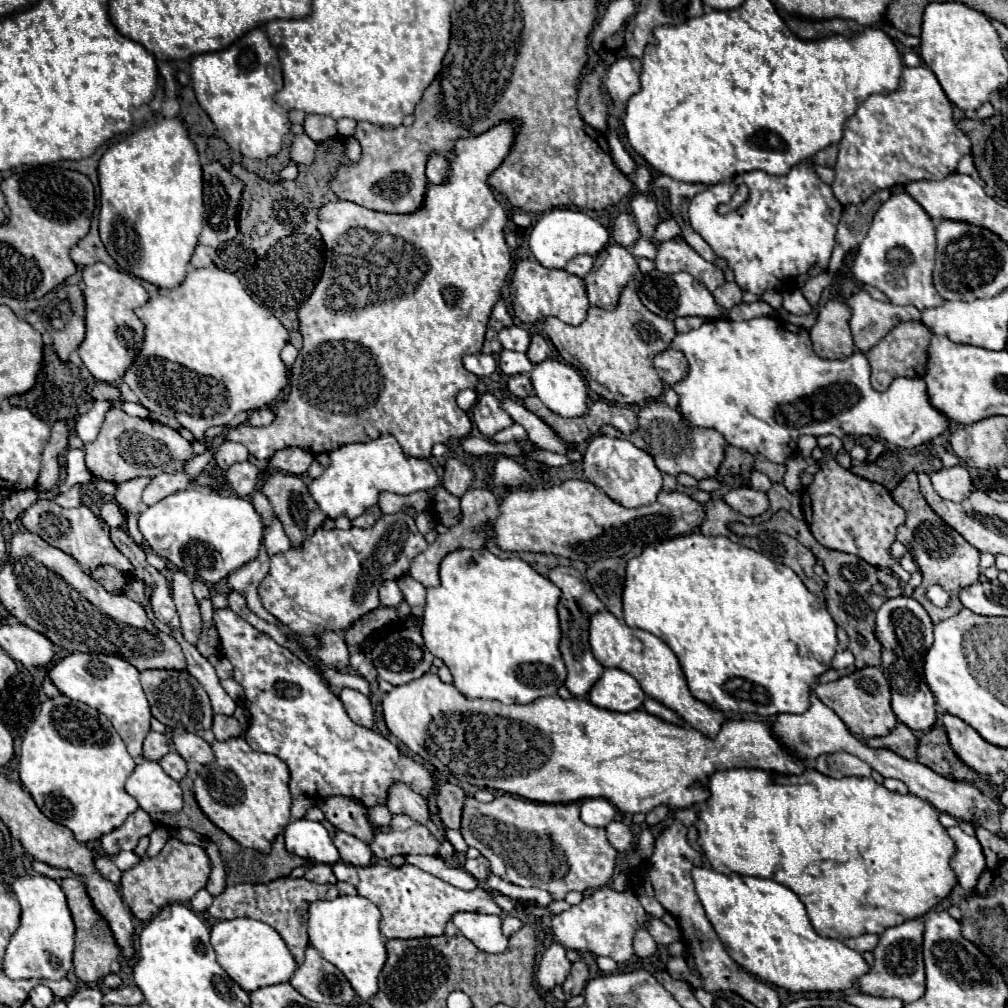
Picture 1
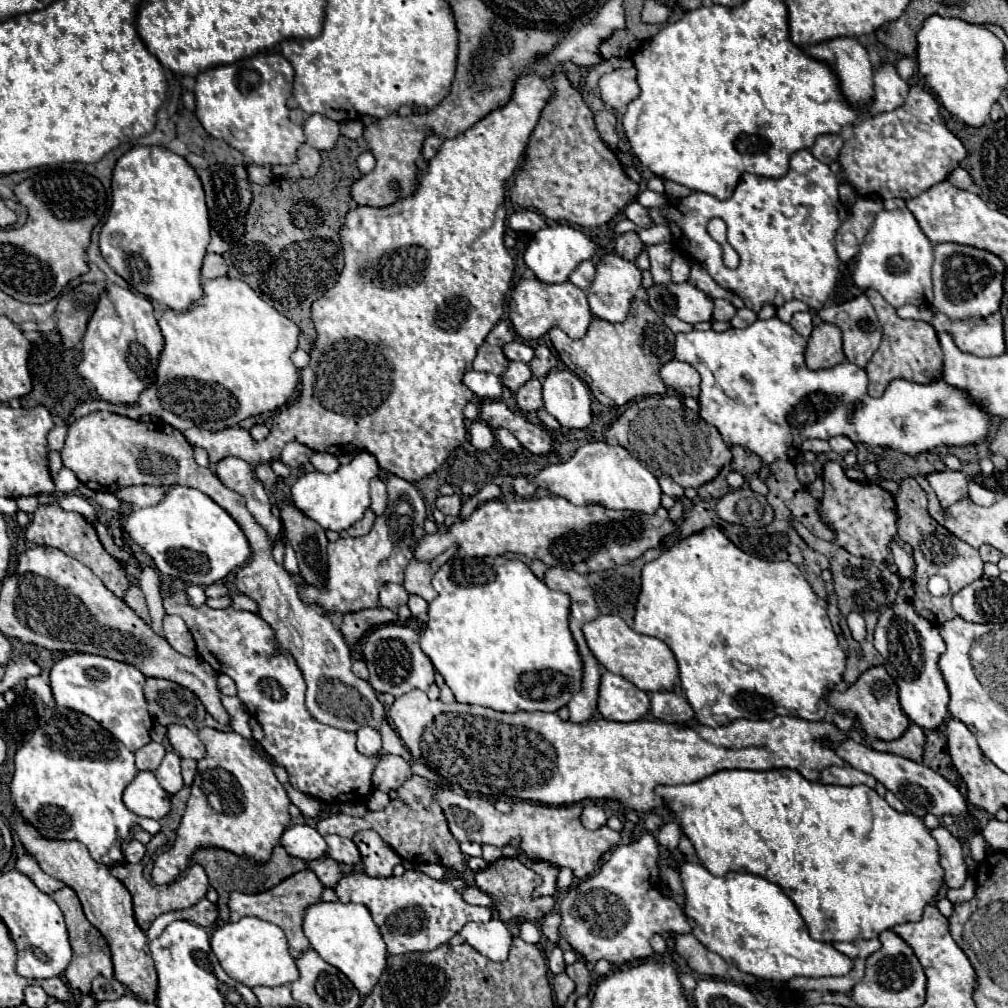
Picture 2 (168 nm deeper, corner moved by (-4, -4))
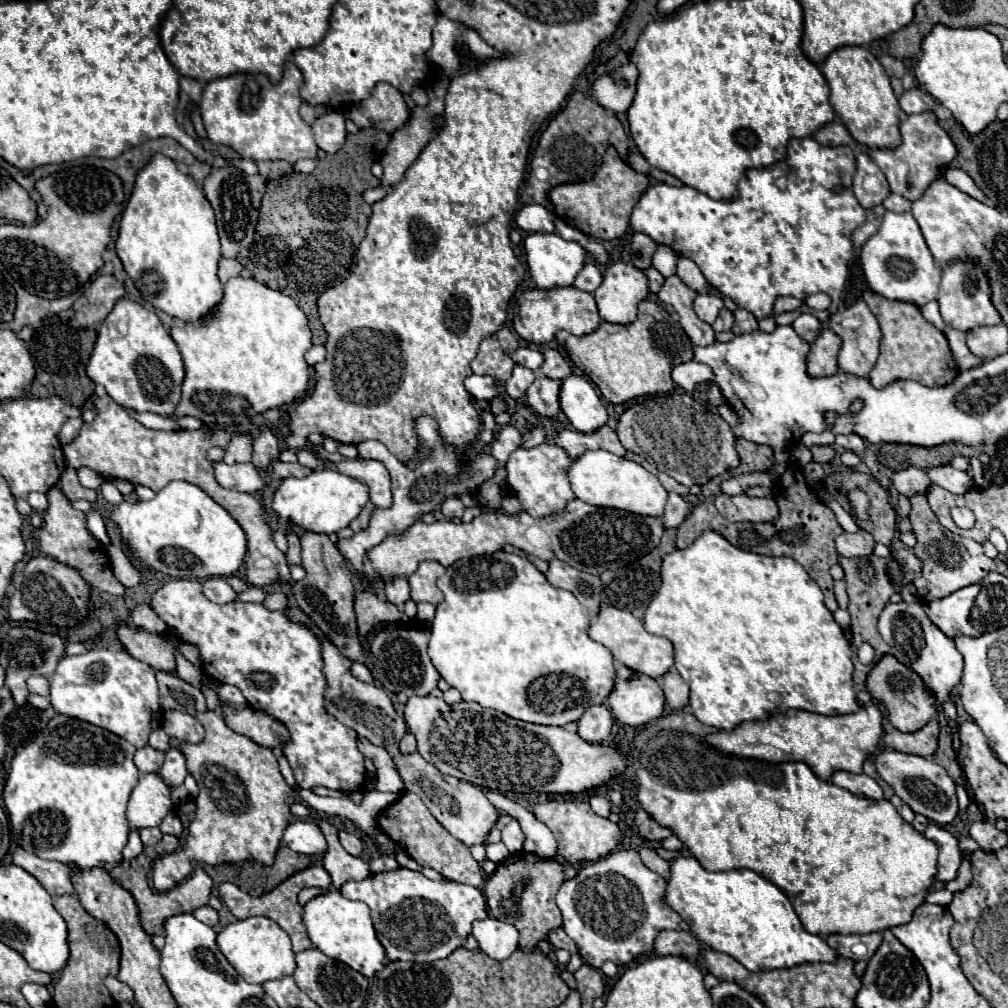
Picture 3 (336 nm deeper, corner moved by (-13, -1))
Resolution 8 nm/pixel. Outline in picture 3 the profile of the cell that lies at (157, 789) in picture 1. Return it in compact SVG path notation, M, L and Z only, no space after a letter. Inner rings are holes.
M147 773L131 791L127 819L135 829L157 827L173 809L171 791L157 773Z

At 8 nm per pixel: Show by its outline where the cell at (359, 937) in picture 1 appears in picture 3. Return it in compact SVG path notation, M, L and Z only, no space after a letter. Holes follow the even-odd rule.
M331 891L327 895L315 897L305 905L303 915L307 935L313 941L313 945L323 951L327 957L333 957L341 963L347 963L351 969L359 971L365 977L373 977L377 971L381 971L387 963L385 947L377 939L369 907L361 901L349 901L339 891Z

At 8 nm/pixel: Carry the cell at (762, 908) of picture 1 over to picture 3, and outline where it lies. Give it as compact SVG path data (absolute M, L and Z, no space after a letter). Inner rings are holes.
M693 855L671 861L665 901L689 923L695 937L707 947L727 953L749 971L787 969L803 963L833 963L837 951L825 939L807 933L785 893L751 869L707 871Z

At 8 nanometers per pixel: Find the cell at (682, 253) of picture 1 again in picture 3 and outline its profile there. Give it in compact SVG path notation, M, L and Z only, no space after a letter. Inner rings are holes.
M679 257L677 263L677 275L683 279L683 283L699 293L699 267L689 257Z

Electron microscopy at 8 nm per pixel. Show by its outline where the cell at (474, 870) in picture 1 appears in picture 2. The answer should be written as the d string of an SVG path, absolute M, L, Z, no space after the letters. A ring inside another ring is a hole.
M498 858L496 862L488 864L486 870L480 870L476 874L476 886L482 892L486 892L488 896L494 898L494 906L496 906L496 910L500 914L500 920L510 928L512 936L520 934L520 924L522 922L526 922L526 920L530 920L530 922L540 920L540 918L544 918L546 914L550 914L554 910L556 900L552 896L532 898L532 890L536 886L540 886L540 884L542 884L542 878L534 870L530 870L528 866L524 866L518 858ZM514 918L518 922L510 924Z

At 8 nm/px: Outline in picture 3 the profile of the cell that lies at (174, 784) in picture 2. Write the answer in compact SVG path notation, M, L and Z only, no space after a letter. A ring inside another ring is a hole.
M169 749L165 755L165 763L159 771L159 775L171 783L173 787L181 787L187 775L187 765L185 765L185 755L179 749Z

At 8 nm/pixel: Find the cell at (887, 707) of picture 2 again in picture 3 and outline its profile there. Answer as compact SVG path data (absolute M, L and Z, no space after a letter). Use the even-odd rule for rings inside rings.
M885 655L869 673L865 689L871 693L871 697L877 701L877 705L881 707L885 719L903 733L915 733L917 729L921 729L933 715L935 715L935 701L933 697L925 691L921 677L905 667L903 663L899 663L893 655ZM891 675L891 681L889 681Z

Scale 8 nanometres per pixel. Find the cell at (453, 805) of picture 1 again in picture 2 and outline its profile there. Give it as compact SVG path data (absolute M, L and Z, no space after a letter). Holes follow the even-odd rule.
M412 776L398 788L398 800L390 800L390 804L384 810L378 810L378 812L368 810L360 818L346 816L346 814L328 814L326 818L318 820L316 830L322 836L338 834L344 838L352 838L360 830L374 830L408 862L414 862L414 864L432 862L432 864L444 866L448 872L463 873L466 868L464 854L460 852L459 843L450 836L448 824L440 808L436 808L436 802L432 800L430 788L432 784L426 778Z

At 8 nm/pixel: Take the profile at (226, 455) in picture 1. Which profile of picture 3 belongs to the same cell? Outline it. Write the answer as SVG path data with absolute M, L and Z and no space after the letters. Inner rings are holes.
M215 463L215 479L227 489L245 493L259 493L265 487L263 477L253 463L237 463L237 465Z

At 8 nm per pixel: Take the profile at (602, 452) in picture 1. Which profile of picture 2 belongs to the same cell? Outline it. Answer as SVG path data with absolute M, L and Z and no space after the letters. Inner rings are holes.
M590 442L578 448L566 462L550 464L536 476L536 484L540 488L548 488L550 494L570 500L572 504L600 504L612 510L634 510L644 514L656 512L662 498L656 476L624 448L610 446L606 442Z

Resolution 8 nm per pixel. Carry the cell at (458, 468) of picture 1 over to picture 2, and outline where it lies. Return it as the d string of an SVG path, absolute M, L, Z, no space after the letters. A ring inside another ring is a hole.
M458 494L454 496L438 496L436 500L436 508L442 512L442 514L450 514L450 516L458 516L460 514L460 506L462 506L462 500Z

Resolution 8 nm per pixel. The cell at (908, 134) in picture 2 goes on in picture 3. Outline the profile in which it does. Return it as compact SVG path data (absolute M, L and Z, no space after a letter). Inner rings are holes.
M931 109L917 115L903 115L899 123L899 133L901 133L901 145L893 149L871 149L861 143L857 143L857 149L865 151L877 163L877 167L885 173L889 189L893 193L909 201L917 201L939 175L945 175L945 167L957 157L959 151L951 141L951 137L947 135L947 131L937 123L937 115Z

